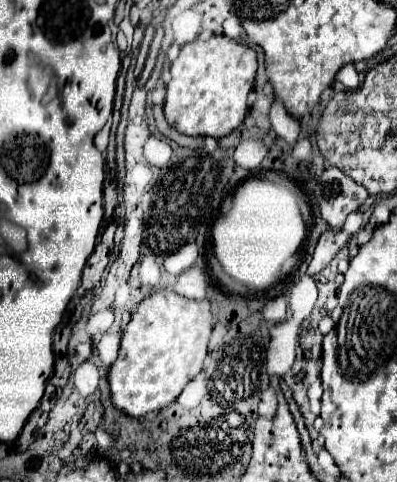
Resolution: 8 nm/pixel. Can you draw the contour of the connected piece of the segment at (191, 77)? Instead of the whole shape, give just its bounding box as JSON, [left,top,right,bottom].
[166,36,256,140]

